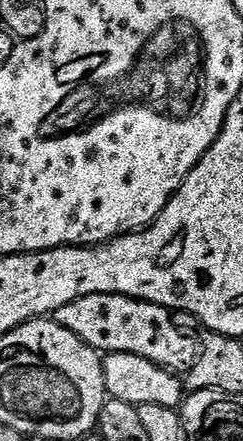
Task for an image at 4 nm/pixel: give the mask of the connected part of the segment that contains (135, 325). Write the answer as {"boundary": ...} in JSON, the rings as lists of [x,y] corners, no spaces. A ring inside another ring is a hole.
{"boundary":[[[125,295],[78,297],[70,301],[70,305],[62,305],[62,309],[52,312],[50,317],[95,351],[110,355],[134,353],[134,357],[142,357],[173,373],[187,372],[198,354],[197,340],[180,332],[179,325],[172,320],[175,319],[173,312]]]}

